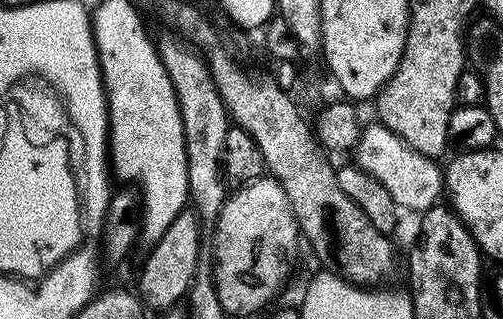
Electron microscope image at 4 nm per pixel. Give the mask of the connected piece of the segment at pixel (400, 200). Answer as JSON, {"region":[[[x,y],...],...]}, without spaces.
{"region":[[[380,124],[366,125],[361,131],[361,137],[357,139],[356,152],[355,165],[375,176],[375,180],[379,180],[379,184],[391,192],[391,200],[395,200],[402,211],[424,212],[438,205],[440,198],[437,197],[443,194],[442,167],[437,167],[438,163],[434,159],[415,152],[387,127]]]}

